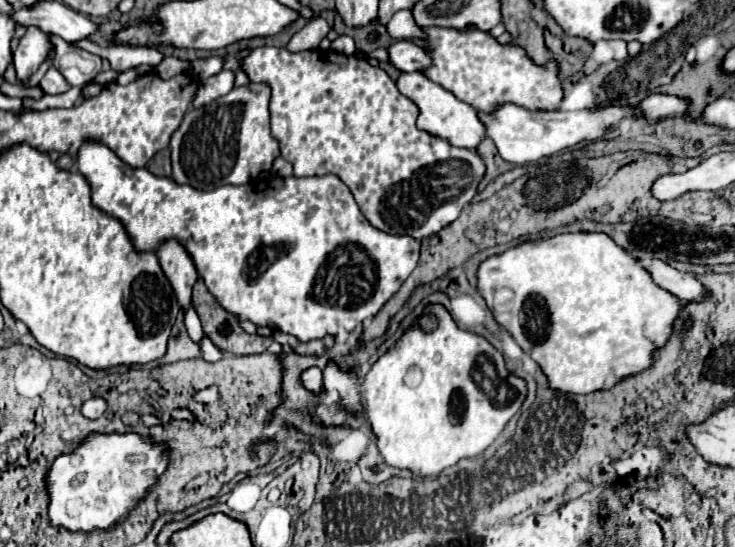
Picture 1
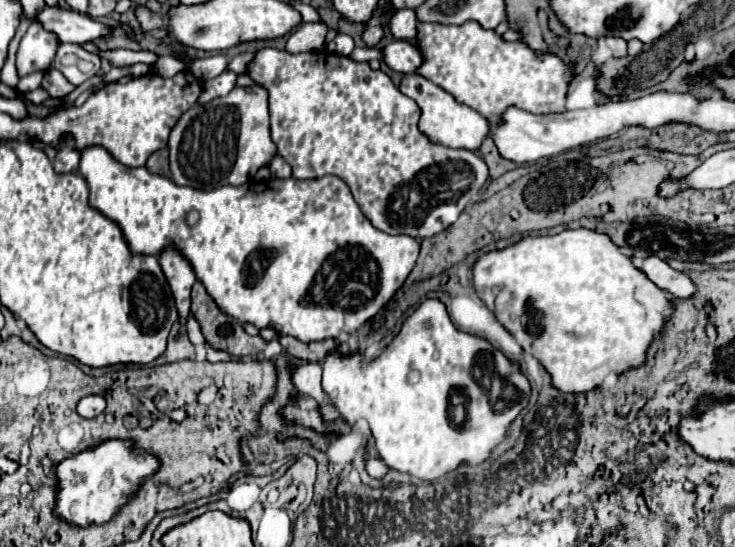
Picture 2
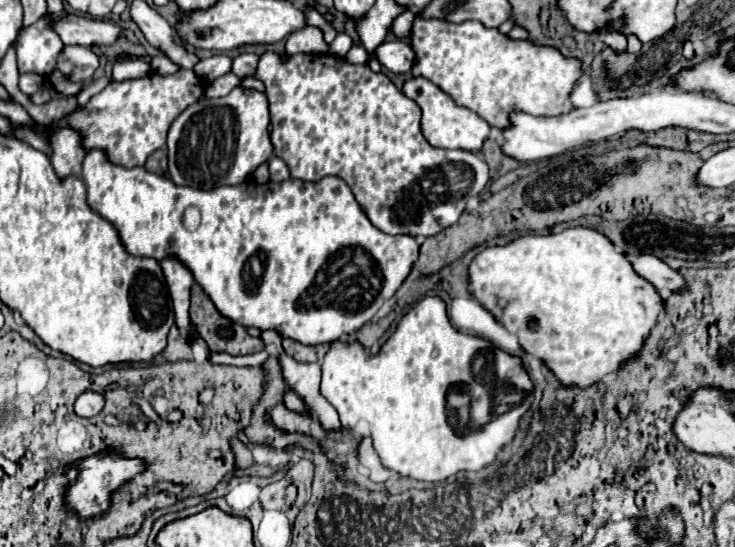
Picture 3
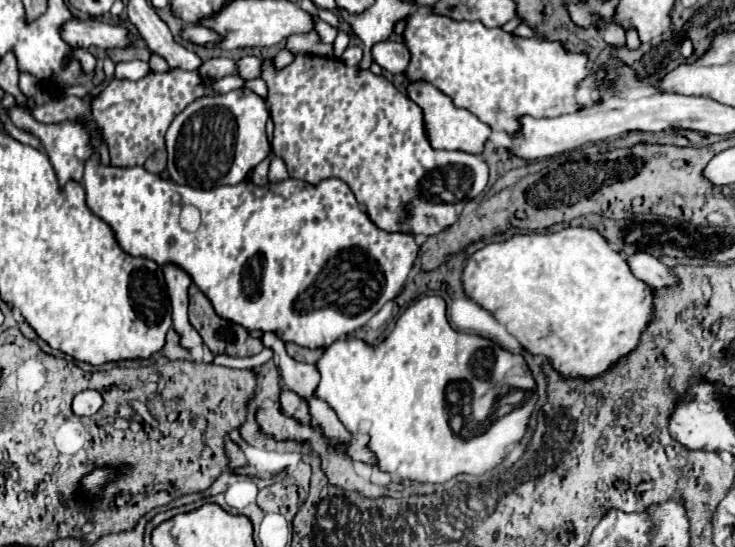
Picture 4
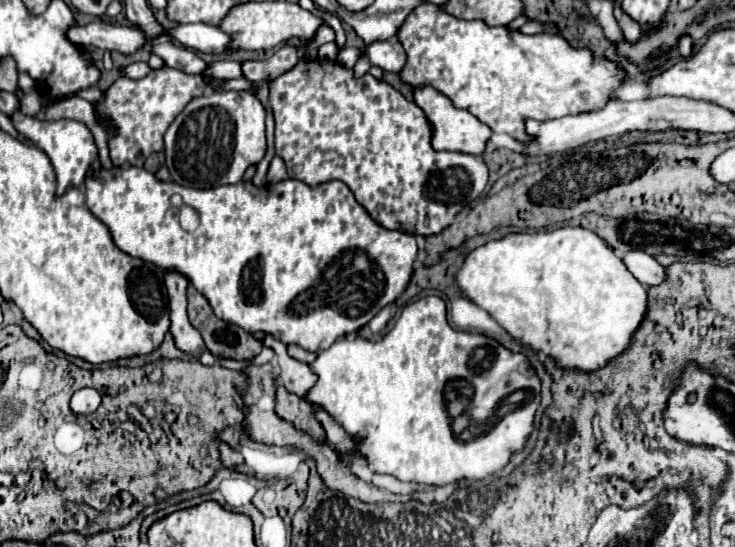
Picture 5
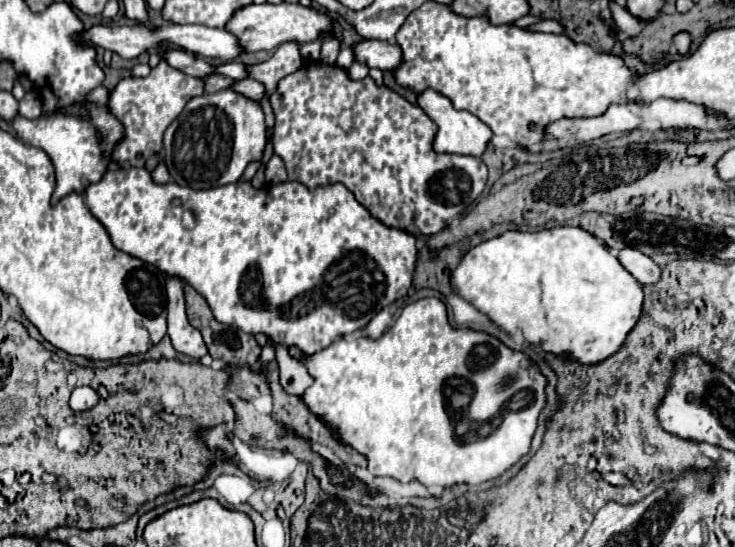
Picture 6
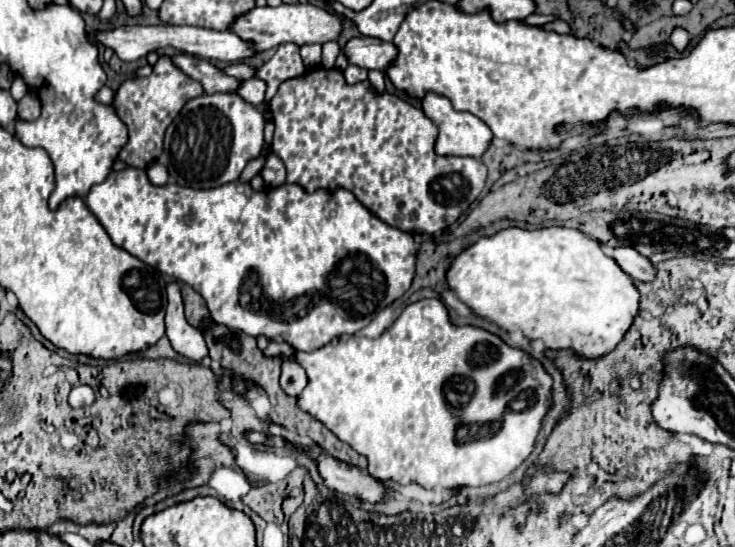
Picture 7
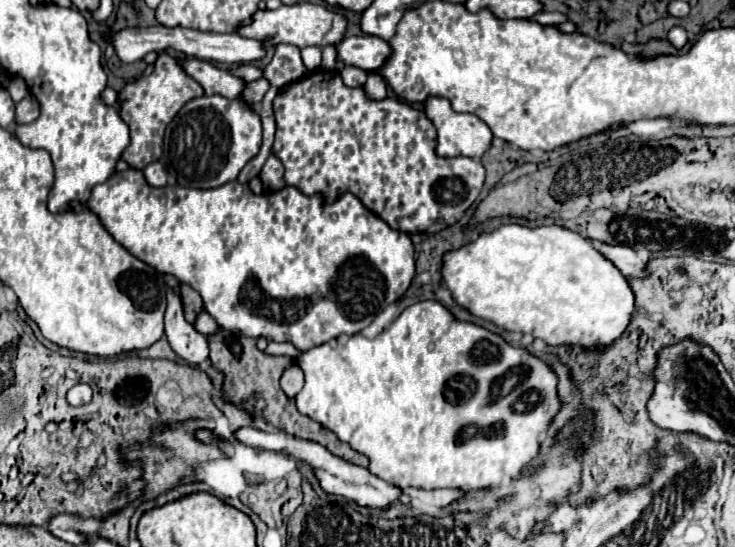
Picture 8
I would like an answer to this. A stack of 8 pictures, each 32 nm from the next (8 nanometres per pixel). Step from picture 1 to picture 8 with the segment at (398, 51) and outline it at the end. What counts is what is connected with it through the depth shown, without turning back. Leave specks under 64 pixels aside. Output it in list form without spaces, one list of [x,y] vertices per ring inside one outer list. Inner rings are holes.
[[[348,36],[336,44],[336,58],[346,66],[370,72],[388,58],[388,42],[378,36]]]

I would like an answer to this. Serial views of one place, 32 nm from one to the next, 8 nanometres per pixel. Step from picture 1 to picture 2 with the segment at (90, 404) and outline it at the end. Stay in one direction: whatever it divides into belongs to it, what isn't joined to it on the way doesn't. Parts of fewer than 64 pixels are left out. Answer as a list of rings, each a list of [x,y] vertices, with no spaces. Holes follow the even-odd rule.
[[[88,394],[88,396],[80,398],[80,402],[78,402],[76,408],[84,408],[84,418],[94,418],[94,416],[98,416],[98,414],[104,412],[104,404],[106,404],[106,400],[102,396]]]

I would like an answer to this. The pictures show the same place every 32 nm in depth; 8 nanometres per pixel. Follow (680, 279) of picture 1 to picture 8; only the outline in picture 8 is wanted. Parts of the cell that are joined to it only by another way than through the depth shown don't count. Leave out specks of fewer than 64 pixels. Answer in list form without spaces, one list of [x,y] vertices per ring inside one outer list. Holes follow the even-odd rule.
[[[596,242],[596,250],[610,260],[624,276],[644,276],[644,264],[636,252],[632,252],[632,248],[628,246],[612,246],[612,244],[604,244],[604,242]]]

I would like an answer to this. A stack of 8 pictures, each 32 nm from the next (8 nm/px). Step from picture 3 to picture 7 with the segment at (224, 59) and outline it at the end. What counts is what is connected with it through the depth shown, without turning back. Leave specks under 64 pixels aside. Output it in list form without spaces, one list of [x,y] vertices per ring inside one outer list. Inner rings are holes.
[[[244,62],[228,66],[224,72],[230,74],[230,76],[234,76],[234,78],[238,78],[238,80],[250,80],[250,78],[256,78],[256,68],[248,66],[248,64],[244,64]]]

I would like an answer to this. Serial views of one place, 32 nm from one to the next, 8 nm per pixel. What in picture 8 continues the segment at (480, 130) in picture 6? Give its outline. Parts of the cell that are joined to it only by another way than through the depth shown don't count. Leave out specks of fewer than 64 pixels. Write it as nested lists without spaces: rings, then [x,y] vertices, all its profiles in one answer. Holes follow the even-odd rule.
[[[428,100],[424,108],[426,116],[438,130],[438,156],[468,156],[478,160],[490,148],[492,132],[478,116],[454,112],[448,100]]]

